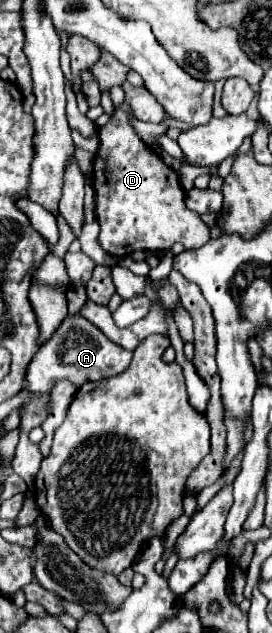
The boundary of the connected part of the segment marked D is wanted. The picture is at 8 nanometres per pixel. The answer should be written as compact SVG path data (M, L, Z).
M117 112L117 114L107 122L107 126L99 126L99 128L97 128L97 134L99 134L99 150L97 150L95 162L93 162L93 188L95 188L95 200L97 200L97 204L95 204L95 214L97 214L97 222L99 222L99 226L101 226L99 242L101 242L101 246L103 246L103 250L105 250L107 254L121 258L121 256L129 254L131 250L148 250L153 252L168 251L176 242L183 244L186 250L193 250L200 248L203 244L207 244L207 242L211 240L211 230L209 230L209 226L199 220L199 214L189 212L189 210L185 208L185 202L183 202L183 188L181 188L181 182L179 182L177 172L171 170L169 166L165 166L165 162L161 160L161 156L159 156L157 152L153 152L153 150L135 134L135 130L131 128L131 124L129 124L125 112Z

